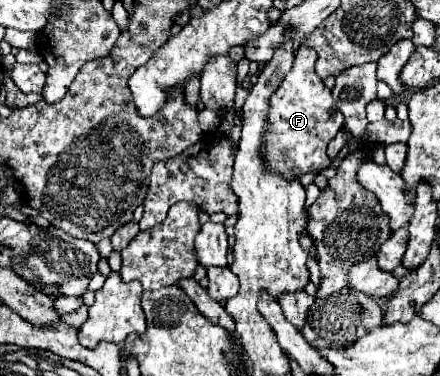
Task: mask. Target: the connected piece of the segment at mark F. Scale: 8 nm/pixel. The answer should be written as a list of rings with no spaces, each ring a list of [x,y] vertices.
[[[300,46],[296,50],[296,60],[292,70],[286,74],[278,90],[270,100],[270,130],[266,134],[264,158],[268,160],[268,168],[276,172],[288,172],[288,168],[298,168],[298,176],[308,170],[322,170],[330,164],[326,156],[328,142],[338,134],[344,126],[344,116],[336,110],[332,92],[324,86],[322,78],[316,74],[316,52],[308,46]]]

